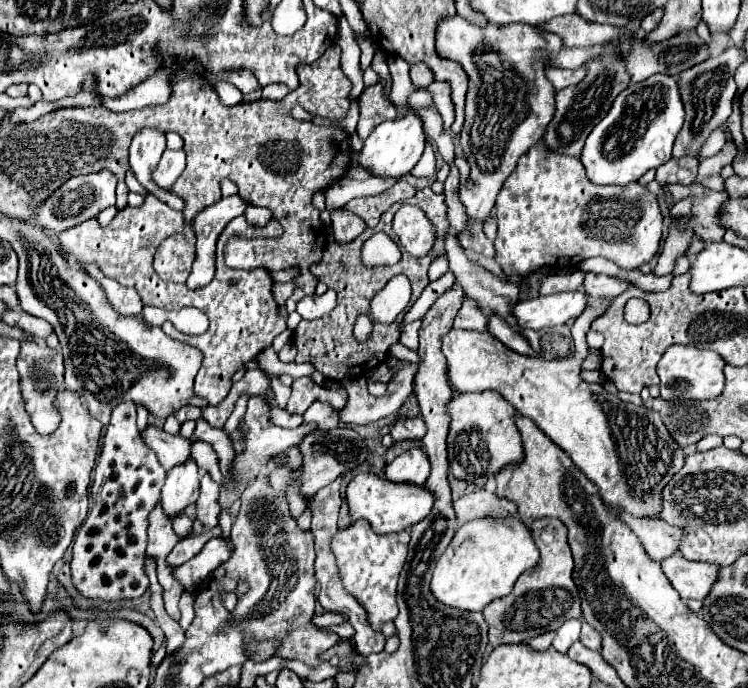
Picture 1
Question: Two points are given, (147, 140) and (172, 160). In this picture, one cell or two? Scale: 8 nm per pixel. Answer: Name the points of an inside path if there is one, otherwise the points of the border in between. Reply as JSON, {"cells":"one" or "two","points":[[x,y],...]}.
{"cells":"two","points":[[166,148],[153,173],[153,179],[163,189],[171,188]]}

